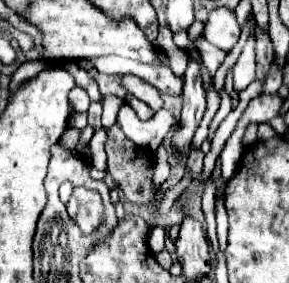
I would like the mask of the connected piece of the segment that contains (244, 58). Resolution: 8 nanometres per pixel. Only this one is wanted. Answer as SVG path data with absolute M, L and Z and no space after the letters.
M253 28L251 36L239 56L239 60L233 66L233 82L235 86L249 86L257 78L255 74L255 44L253 44Z

